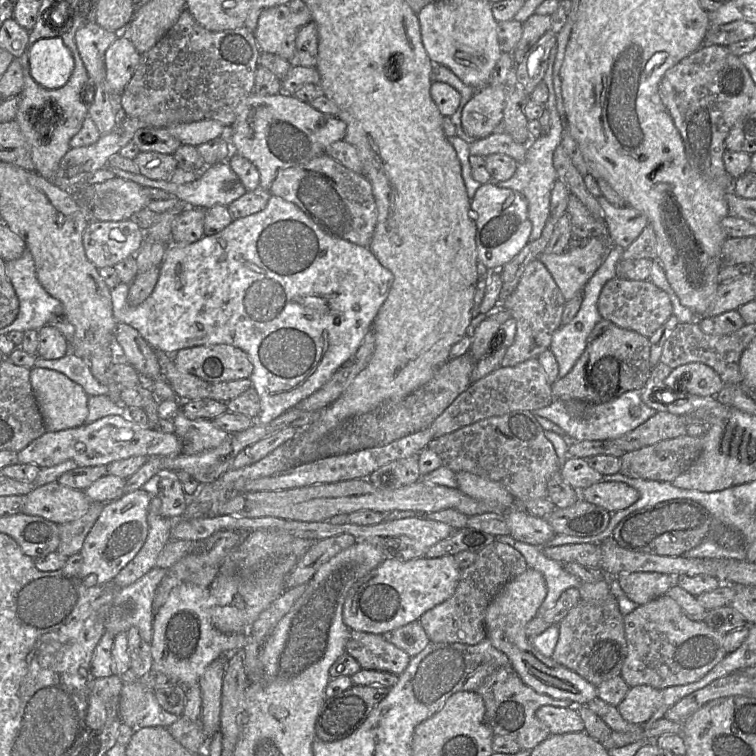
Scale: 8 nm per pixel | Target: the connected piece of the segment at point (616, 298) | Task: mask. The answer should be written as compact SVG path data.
M614 277L606 282L597 303L602 319L615 325L633 330L649 338L672 315L672 305L666 292L647 280L629 280Z

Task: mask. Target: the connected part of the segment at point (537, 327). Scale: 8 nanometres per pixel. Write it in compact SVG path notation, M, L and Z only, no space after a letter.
M539 260L531 261L525 268L514 291L499 305L510 312L516 320L516 335L507 348L501 366L515 366L549 349L553 333L561 326L562 313L566 305L559 287L551 273Z

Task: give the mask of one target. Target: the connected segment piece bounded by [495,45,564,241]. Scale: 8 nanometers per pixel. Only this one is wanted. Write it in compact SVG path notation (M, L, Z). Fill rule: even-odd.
M555 45L550 52L548 68L543 78L544 83L548 87L548 99L544 105L550 113L550 131L548 133L543 133L539 138L530 139L527 145L525 159L523 162L518 163L516 171L510 179L495 182L499 187L516 190L525 197L528 204L528 217L532 224L532 230L529 237L530 241L538 239L542 234L550 214L550 198L553 185L558 179L557 171L553 165L553 153L556 147L562 142L564 129L557 109L556 94L553 84L556 55L557 45Z

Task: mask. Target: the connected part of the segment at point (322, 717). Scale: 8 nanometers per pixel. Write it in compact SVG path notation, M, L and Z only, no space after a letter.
M353 685L334 697L326 698L315 724L316 739L333 742L351 735L366 720L373 708L385 698L389 689L379 685Z

